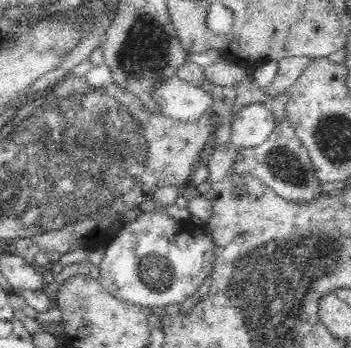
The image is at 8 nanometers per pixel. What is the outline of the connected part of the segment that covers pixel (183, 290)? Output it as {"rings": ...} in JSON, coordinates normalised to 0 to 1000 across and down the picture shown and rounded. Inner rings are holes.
{"rings":[[[456,603],[405,609],[385,632],[348,644],[325,687],[299,716],[285,756],[282,813],[333,859],[385,874],[413,891],[467,891],[481,876],[513,876],[567,842],[570,822],[607,784],[613,704],[587,647],[550,641],[541,626],[499,629]]]}

